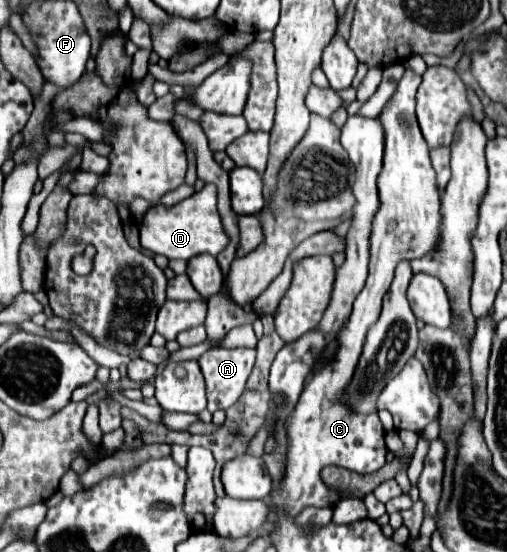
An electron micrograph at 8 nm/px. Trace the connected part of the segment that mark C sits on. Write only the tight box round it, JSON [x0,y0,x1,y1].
[272,69,440,515]

